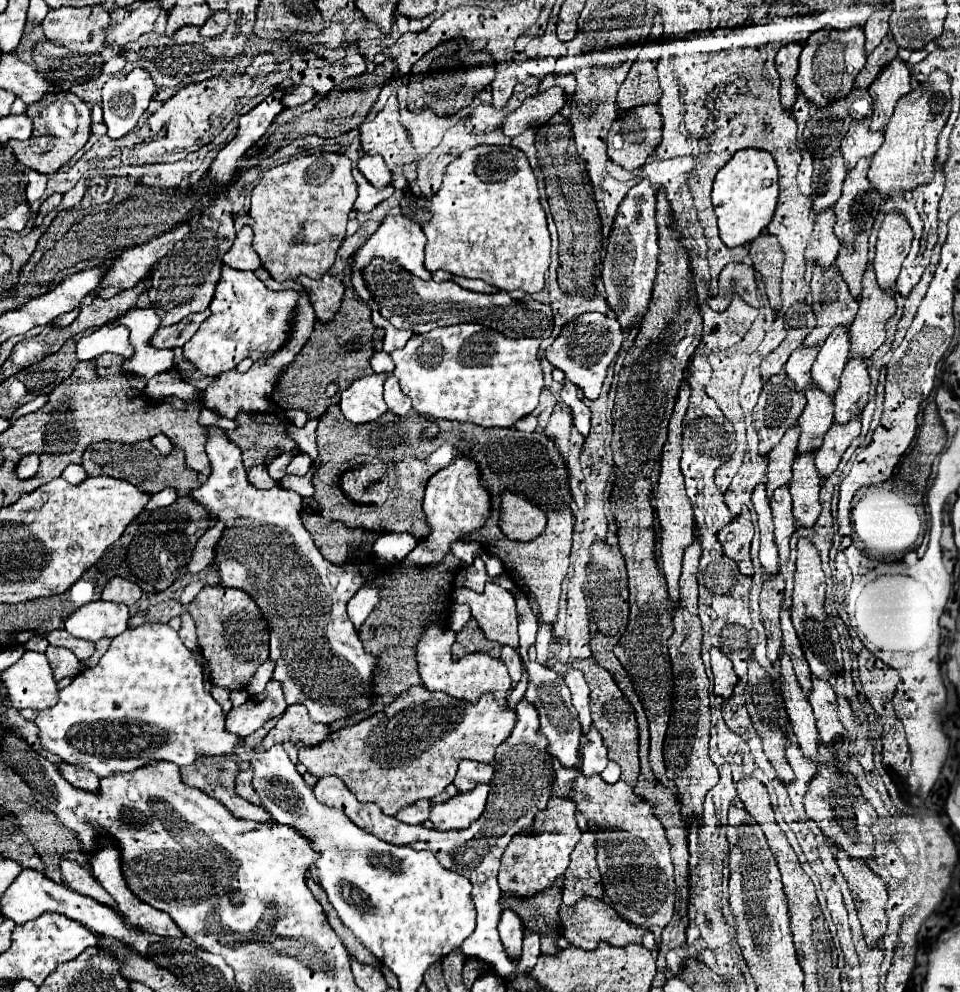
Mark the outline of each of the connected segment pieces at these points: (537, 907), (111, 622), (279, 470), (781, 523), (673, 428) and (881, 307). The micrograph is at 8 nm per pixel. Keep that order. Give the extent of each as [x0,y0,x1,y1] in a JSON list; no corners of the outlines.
[[501,876,565,956],[65,602,129,642],[267,454,293,482],[771,486,795,564],[655,372,695,606],[849,266,895,358]]

